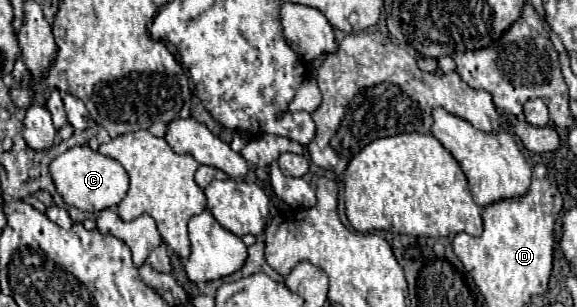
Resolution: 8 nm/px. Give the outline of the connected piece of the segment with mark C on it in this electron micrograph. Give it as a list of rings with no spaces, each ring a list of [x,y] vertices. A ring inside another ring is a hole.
[[[87,144],[73,146],[67,152],[59,154],[51,162],[51,176],[63,200],[87,212],[99,212],[103,208],[117,208],[117,204],[125,198],[129,190],[129,176],[125,168],[117,160],[91,150]]]

